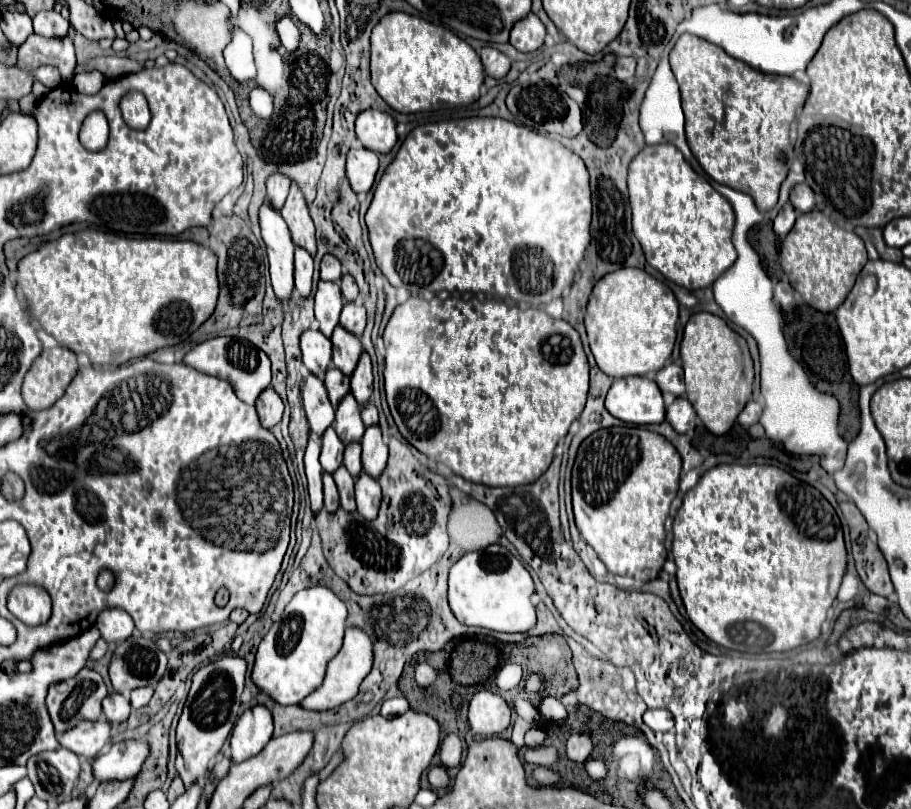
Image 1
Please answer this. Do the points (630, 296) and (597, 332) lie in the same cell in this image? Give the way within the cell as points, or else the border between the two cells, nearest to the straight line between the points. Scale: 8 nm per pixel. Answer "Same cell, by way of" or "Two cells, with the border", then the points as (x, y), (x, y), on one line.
Same cell, by way of (612, 314)

